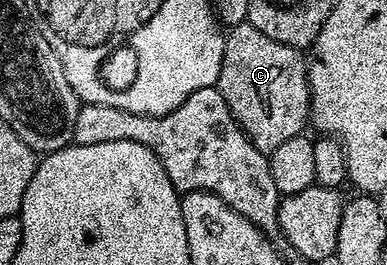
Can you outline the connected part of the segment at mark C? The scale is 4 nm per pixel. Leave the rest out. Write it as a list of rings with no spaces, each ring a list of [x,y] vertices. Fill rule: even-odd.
[[[247,21],[233,26],[224,37],[224,52],[222,53],[222,69],[218,73],[217,89],[222,93],[222,101],[226,101],[226,105],[230,109],[230,113],[236,119],[236,124],[244,130],[244,134],[248,136],[250,142],[254,145],[254,149],[258,149],[263,155],[269,156],[272,151],[282,145],[284,141],[289,141],[295,135],[301,134],[310,123],[310,104],[308,101],[308,63],[306,62],[297,48],[290,45],[282,45],[278,41],[274,41],[274,37],[266,37],[266,33],[258,33],[258,29],[254,29],[254,25]]]

